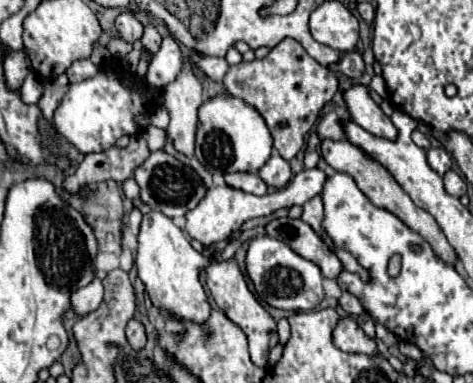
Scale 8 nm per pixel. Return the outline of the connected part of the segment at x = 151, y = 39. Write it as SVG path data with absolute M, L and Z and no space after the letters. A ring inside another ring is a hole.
M147 23L145 25L145 31L143 31L143 37L141 37L141 43L145 49L149 49L151 53L155 53L159 49L159 43L161 43L161 33L157 31L155 25Z

